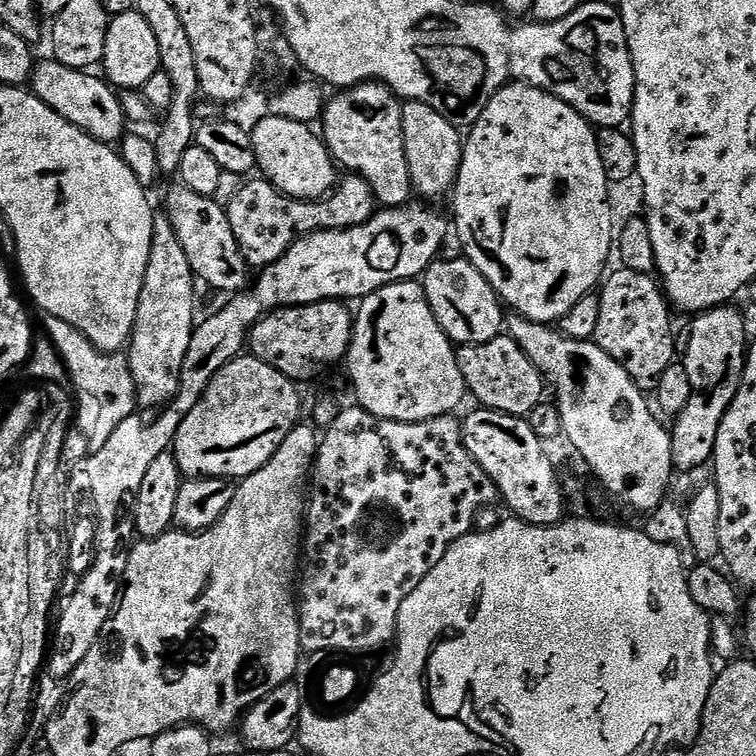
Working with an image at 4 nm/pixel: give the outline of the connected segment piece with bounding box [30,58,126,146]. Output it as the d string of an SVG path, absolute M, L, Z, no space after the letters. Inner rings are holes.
M54 58L47 59L41 59L32 71L31 91L35 92L42 102L46 102L46 106L62 114L62 118L66 118L95 140L101 140L109 146L115 145L126 132L126 119L117 89L113 88L103 75L92 76L96 74L88 70L62 66L62 62Z

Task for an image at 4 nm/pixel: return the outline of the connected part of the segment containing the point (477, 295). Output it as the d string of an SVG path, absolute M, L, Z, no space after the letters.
M438 258L424 271L424 293L434 310L434 318L442 326L453 345L481 344L501 335L506 328L506 308L486 278L467 258L444 260Z

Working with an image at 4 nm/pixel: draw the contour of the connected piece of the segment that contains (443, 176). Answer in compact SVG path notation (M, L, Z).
M417 100L407 101L402 107L402 138L406 166L410 166L412 187L417 197L428 202L436 202L439 196L447 197L456 187L456 175L460 169L460 159L464 153L462 132L451 120L434 106Z

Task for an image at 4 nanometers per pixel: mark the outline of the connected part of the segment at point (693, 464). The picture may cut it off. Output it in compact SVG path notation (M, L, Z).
M721 306L693 315L689 319L692 321L678 332L682 341L682 363L686 374L690 374L690 386L696 390L686 410L675 417L673 424L676 425L670 428L672 463L679 471L681 468L688 472L703 464L705 467L711 461L714 442L718 442L718 426L722 426L722 418L726 418L726 410L730 410L730 402L734 402L740 389L750 337L744 329L743 314L732 307L736 306Z

